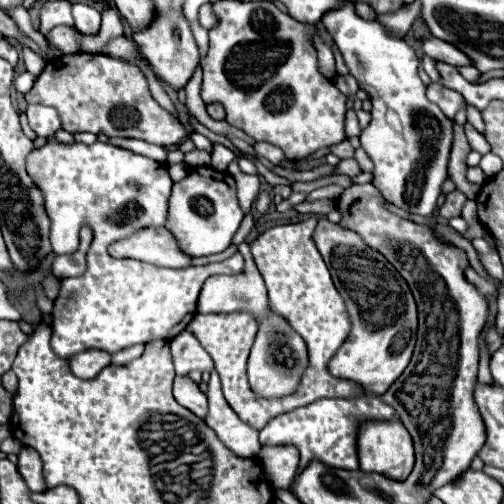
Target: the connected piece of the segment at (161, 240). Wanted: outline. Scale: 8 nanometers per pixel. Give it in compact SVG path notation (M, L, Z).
M166 228L140 230L130 238L112 244L110 254L116 258L136 258L168 268L186 268L192 264L192 256L180 250L176 238Z

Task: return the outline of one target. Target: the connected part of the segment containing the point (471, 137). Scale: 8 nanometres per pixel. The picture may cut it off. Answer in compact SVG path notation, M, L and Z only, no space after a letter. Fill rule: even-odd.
M468 130L466 136L468 136L468 142L470 142L472 150L476 150L476 152L480 152L480 154L490 152L490 144L486 142L486 138L484 138L480 132L476 132L476 130Z

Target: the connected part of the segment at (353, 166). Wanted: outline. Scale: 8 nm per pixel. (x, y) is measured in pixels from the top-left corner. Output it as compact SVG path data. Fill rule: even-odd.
M354 158L341 160L336 166L336 170L334 172L334 174L345 174L350 176L351 178L359 175L360 173L361 170Z

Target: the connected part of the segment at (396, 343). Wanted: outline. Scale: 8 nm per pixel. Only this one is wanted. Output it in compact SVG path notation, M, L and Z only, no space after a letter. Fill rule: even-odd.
M320 218L314 230L314 242L346 302L352 320L350 336L328 364L328 370L332 376L354 380L362 384L364 390L380 396L398 380L412 358L418 324L414 296L396 268L392 268L380 252L368 248L356 232L348 232L346 228L340 228L340 224Z

